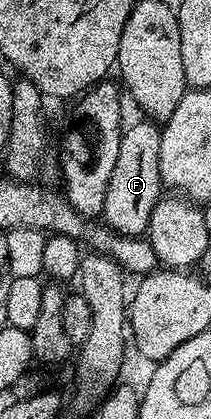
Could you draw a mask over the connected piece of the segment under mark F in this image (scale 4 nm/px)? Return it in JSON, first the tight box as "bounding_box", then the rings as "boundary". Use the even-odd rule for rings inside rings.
{"bounding_box":[103,121,163,237],"boundary":[[[140,121],[124,128],[119,141],[119,158],[111,169],[111,182],[107,185],[107,201],[103,201],[103,223],[118,235],[141,237],[149,230],[151,213],[163,197],[163,184],[159,173],[159,141],[161,127],[152,121]]]}

